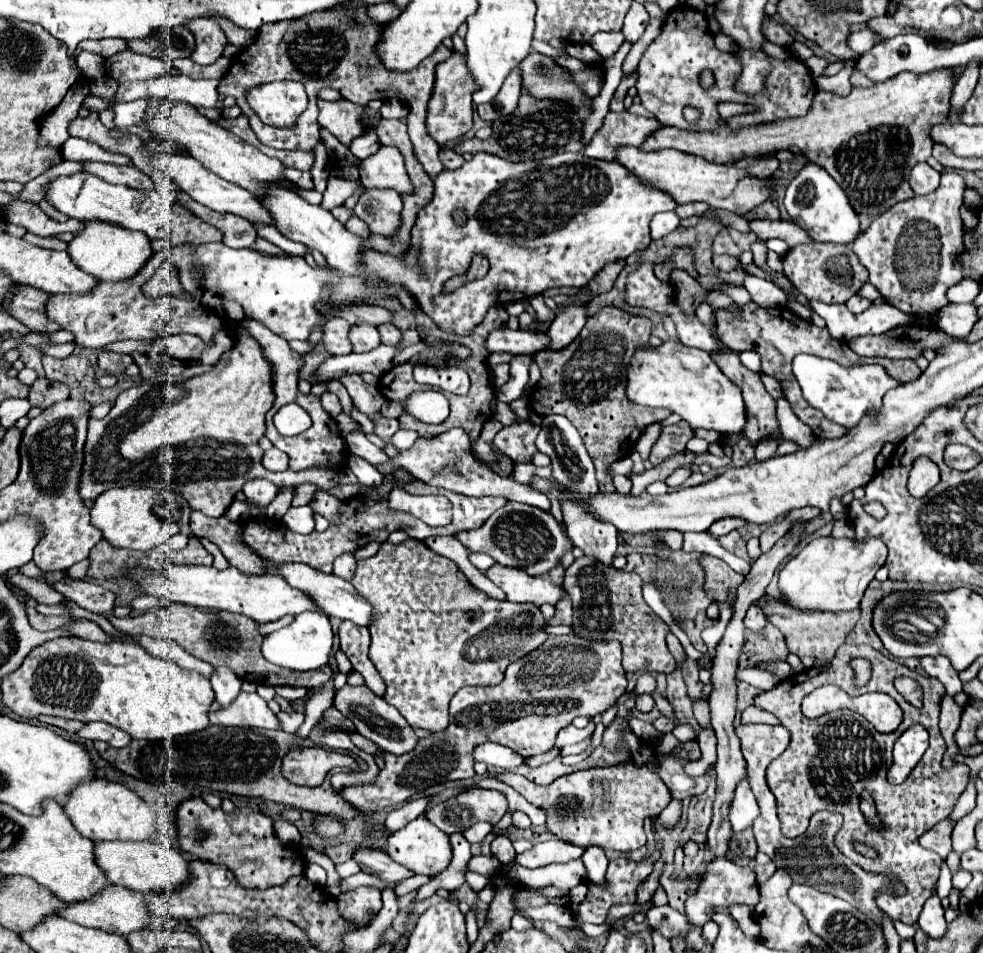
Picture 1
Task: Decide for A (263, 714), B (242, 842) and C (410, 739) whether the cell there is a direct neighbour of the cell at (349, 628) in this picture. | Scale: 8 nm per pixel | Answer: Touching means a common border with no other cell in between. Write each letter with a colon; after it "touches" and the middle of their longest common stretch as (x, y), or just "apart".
A: apart
B: apart
C: touches (372, 690)

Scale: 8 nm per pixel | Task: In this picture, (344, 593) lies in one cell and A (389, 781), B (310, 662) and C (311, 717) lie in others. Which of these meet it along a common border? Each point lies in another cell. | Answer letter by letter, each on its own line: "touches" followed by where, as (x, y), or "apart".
A: apart
B: touches (323, 612)
C: apart

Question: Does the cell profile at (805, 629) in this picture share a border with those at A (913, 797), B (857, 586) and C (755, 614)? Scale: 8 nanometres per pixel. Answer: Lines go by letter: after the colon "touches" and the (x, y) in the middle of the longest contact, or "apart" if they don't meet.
A: touches (824, 666)
B: touches (816, 609)
C: touches (763, 611)

